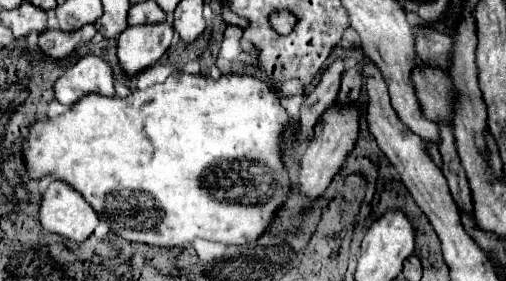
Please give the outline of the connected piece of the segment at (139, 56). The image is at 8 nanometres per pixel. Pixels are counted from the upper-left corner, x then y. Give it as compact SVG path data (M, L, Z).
M172 24L128 26L118 38L118 60L124 74L134 76L154 66L172 42Z

